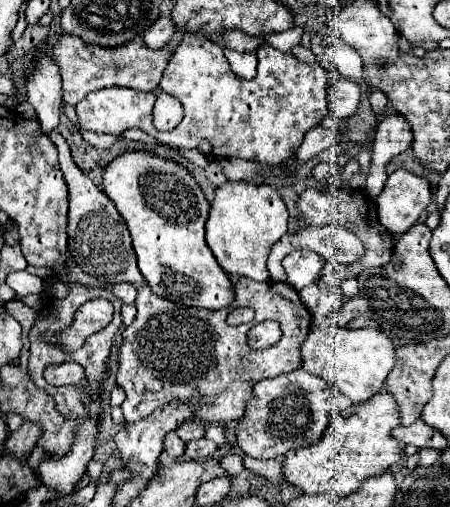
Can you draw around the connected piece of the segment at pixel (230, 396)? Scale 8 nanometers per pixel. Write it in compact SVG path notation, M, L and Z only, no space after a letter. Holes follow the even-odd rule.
M240 277L234 283L234 301L236 307L250 307L254 309L256 317L252 323L230 327L226 323L226 315L230 309L220 311L208 311L198 307L182 307L168 299L162 299L152 293L148 285L138 289L136 297L136 317L134 321L124 329L122 333L122 345L118 351L118 371L116 371L116 385L124 389L126 399L120 405L124 411L126 423L136 423L146 419L154 409L164 407L172 401L182 401L194 405L198 411L198 417L206 423L230 423L236 419L242 419L246 411L246 403L250 397L254 397L254 385L260 379L274 379L278 375L290 373L302 365L300 359L300 343L310 331L310 313L306 305L300 301L298 293L288 283L274 283L274 281L254 281ZM262 321L278 321L282 329L282 337L278 343L274 343L268 349L252 349L248 345L248 331L262 323Z

